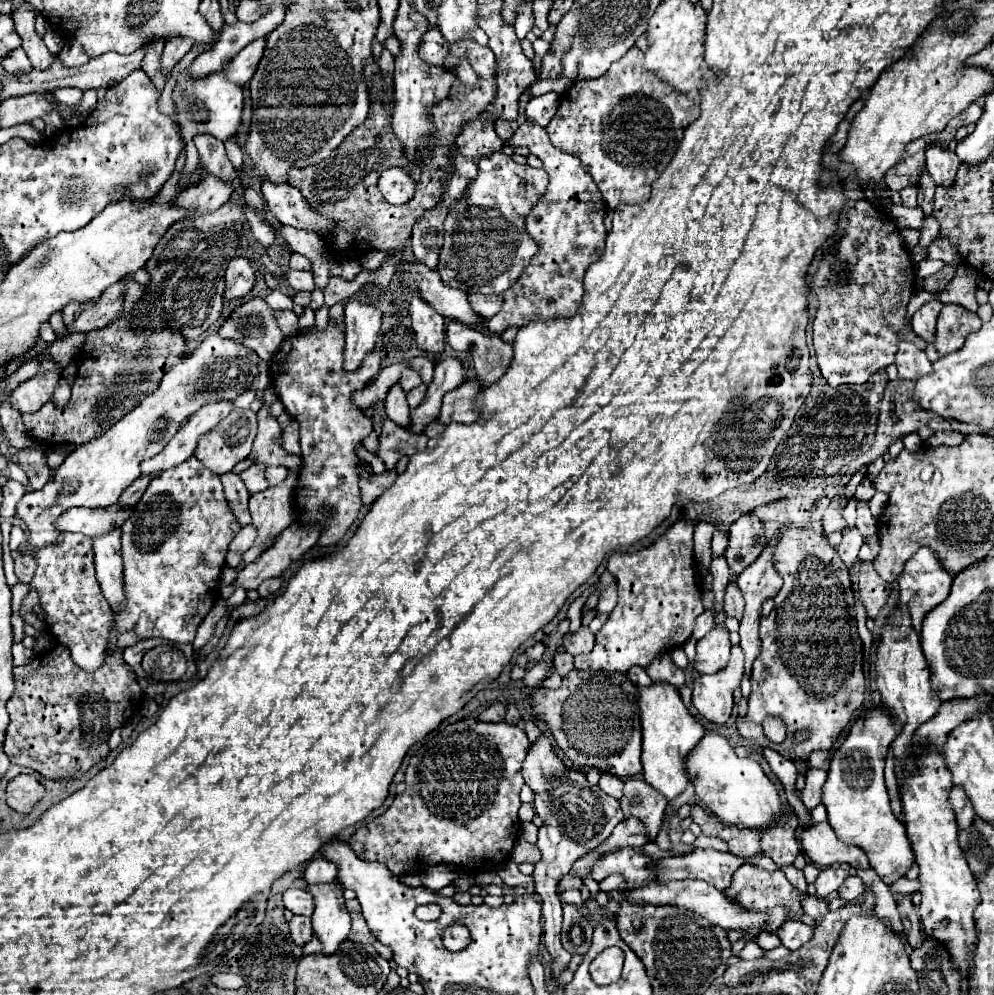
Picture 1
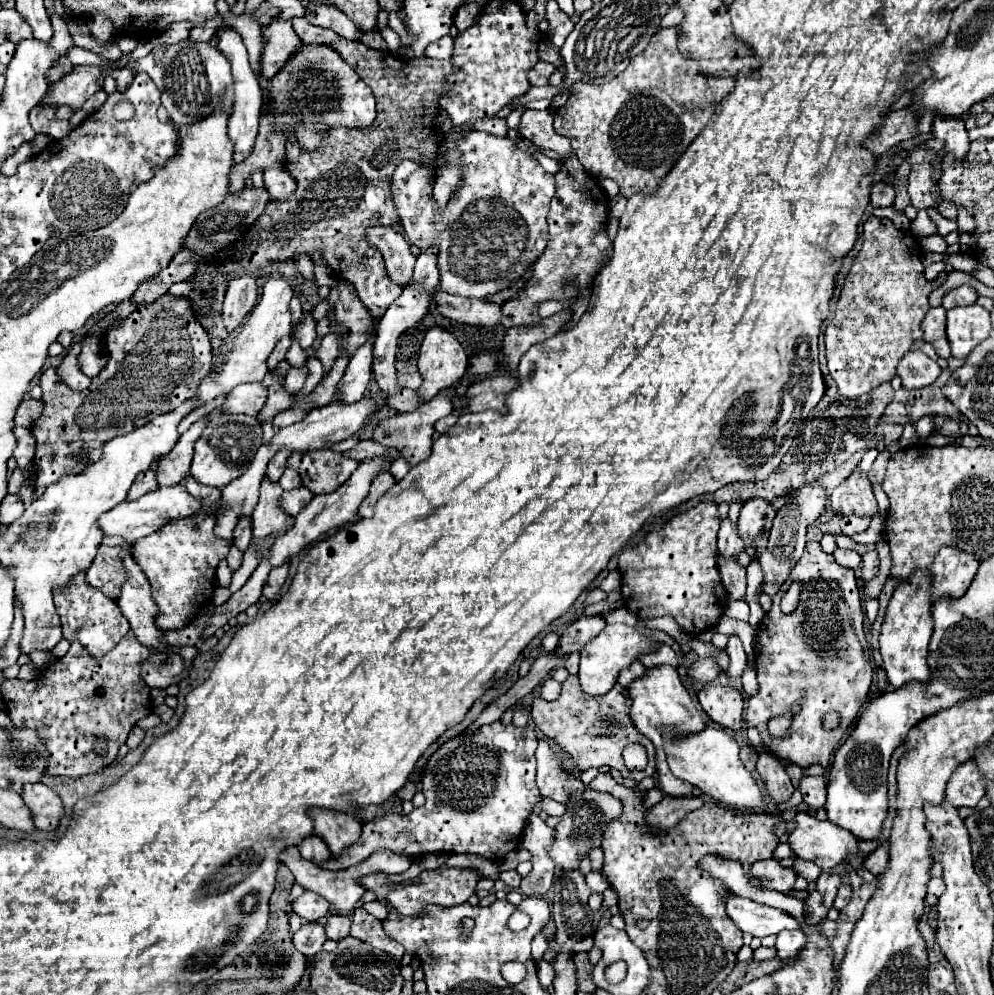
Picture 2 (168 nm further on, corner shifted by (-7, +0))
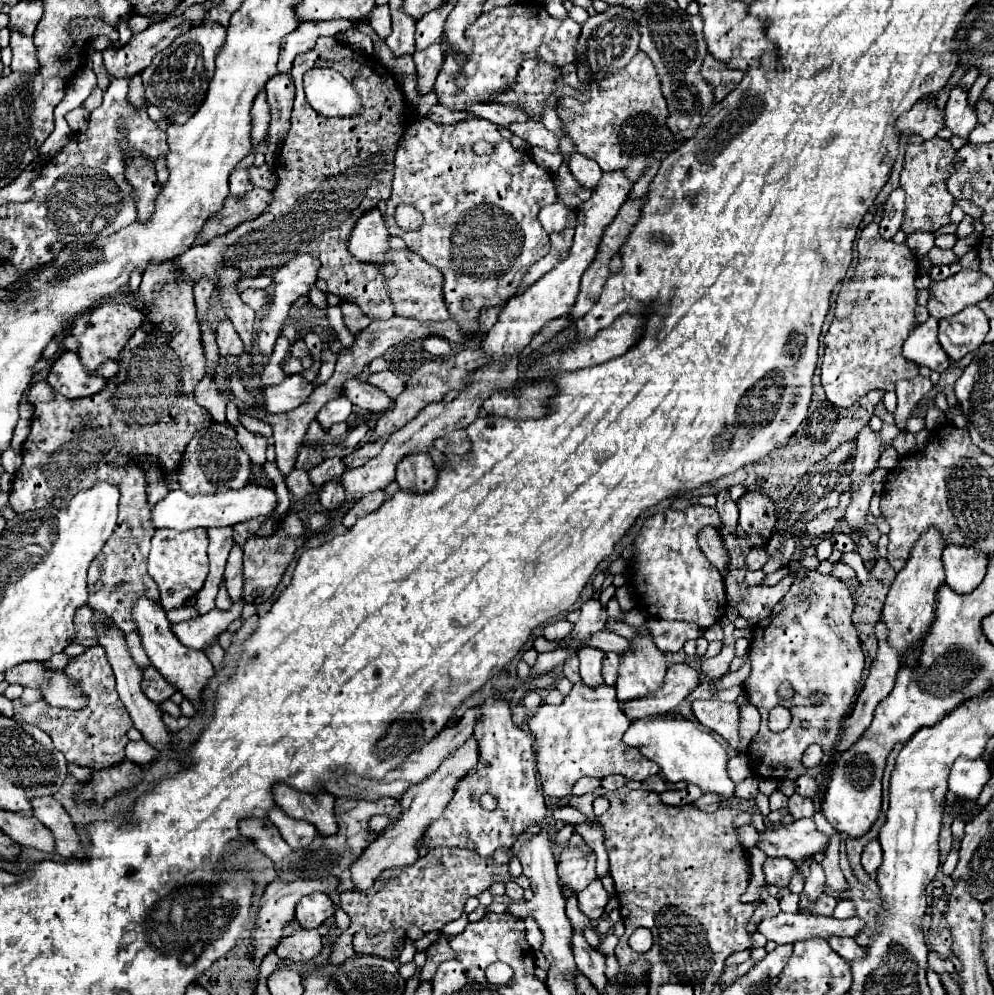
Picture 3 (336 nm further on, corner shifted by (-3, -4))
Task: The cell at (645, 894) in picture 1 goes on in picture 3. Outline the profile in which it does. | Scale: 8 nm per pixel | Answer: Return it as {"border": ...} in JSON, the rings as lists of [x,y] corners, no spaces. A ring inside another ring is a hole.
{"border":[[[777,914],[775,918],[767,918],[759,924],[759,932],[767,936],[767,940],[775,940],[777,944],[795,944],[807,938],[823,938],[829,940],[833,936],[855,938],[859,930],[863,930],[863,922],[859,918],[837,920],[833,916],[809,916],[809,914]]]}

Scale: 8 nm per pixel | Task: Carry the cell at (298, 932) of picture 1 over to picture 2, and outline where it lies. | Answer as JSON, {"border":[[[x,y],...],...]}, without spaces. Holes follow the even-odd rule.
{"border":[[[305,922],[295,934],[293,934],[293,944],[295,948],[305,954],[307,958],[313,958],[315,954],[321,952],[321,946],[325,944],[325,928],[319,922]]]}

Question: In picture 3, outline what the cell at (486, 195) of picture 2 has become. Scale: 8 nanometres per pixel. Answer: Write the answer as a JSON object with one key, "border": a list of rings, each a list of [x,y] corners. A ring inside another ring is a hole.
{"border":[[[429,118],[413,120],[395,154],[395,176],[391,198],[387,200],[387,230],[391,236],[403,238],[409,250],[421,254],[429,264],[437,266],[445,276],[445,302],[451,318],[461,326],[467,338],[483,338],[485,332],[479,328],[479,316],[491,306],[501,306],[505,300],[517,294],[517,288],[527,270],[549,252],[549,234],[541,228],[537,214],[543,206],[555,202],[557,190],[549,170],[533,162],[525,152],[517,152],[509,140],[505,140],[497,126],[481,118],[467,118],[463,122],[443,126]],[[483,138],[495,144],[495,152],[489,156],[477,156],[471,148]],[[399,204],[413,204],[423,212],[425,220],[421,230],[405,232],[395,224],[395,208]]]}

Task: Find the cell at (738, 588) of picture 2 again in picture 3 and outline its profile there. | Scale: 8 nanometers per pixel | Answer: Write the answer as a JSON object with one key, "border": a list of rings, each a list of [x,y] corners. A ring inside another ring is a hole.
{"border":[[[705,526],[699,532],[697,542],[699,542],[699,548],[703,550],[703,554],[707,556],[707,560],[711,560],[715,564],[715,568],[725,576],[727,574],[727,562],[729,562],[729,558],[727,558],[727,550],[723,546],[723,540],[721,540],[717,528]]]}

